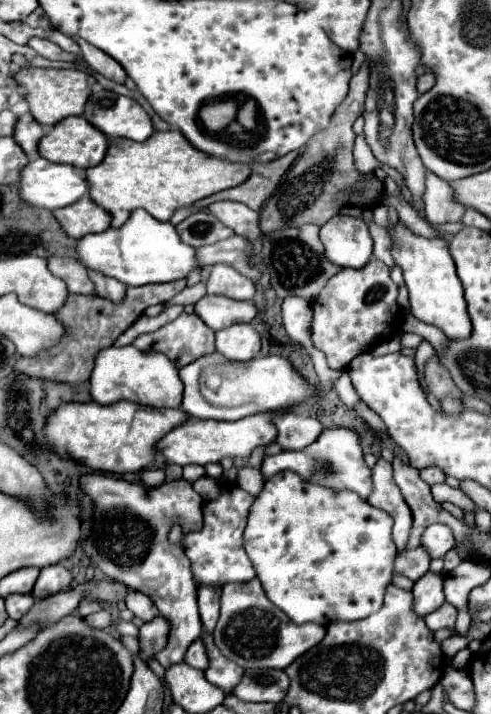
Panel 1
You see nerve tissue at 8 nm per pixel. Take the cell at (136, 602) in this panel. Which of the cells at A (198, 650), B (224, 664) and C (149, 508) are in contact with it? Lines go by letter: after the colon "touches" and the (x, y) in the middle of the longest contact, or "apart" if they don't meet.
A: apart
B: apart
C: touches (149, 597)

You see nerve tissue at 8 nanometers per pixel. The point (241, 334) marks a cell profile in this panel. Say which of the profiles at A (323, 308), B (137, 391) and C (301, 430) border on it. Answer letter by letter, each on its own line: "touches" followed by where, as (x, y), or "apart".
A: apart
B: apart
C: apart

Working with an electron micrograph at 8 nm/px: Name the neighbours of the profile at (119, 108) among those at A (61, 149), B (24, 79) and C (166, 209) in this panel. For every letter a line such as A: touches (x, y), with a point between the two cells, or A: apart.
A: touches (96, 127)
B: touches (86, 101)
C: touches (132, 139)

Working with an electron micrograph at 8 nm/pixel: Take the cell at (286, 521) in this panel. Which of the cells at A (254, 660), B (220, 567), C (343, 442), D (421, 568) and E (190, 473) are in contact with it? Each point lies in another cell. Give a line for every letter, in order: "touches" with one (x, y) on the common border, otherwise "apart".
A: touches (282, 610)
B: touches (243, 539)
C: touches (317, 484)
D: touches (393, 563)
E: apart

